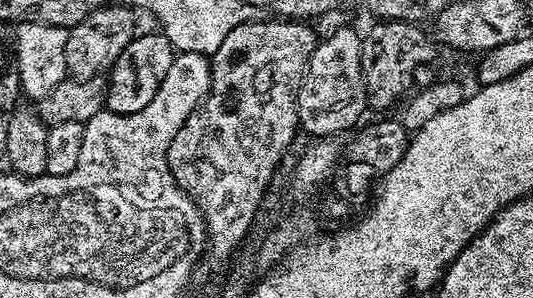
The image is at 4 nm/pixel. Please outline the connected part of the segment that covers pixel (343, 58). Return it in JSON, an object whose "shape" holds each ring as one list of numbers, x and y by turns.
{"shape":[[348,26,337,30,337,34,322,37,311,51,307,73,299,87,299,126,304,133,312,132,312,137,335,138,346,128,354,129,367,108,365,82,361,74,363,42,360,33,355,33,353,28]]}

